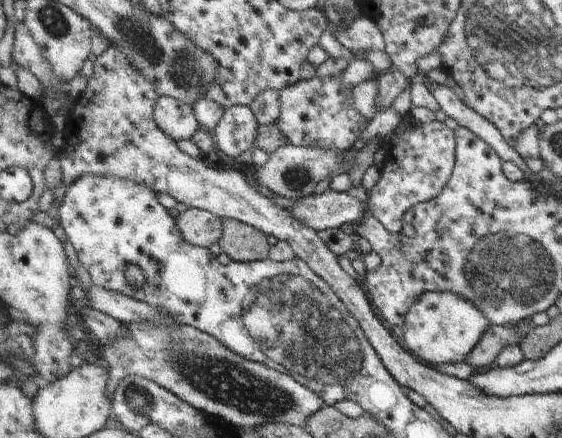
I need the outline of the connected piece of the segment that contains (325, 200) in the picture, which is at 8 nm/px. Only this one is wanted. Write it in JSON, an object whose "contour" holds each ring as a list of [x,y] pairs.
{"contour":[[[331,188],[322,194],[316,193],[298,199],[288,210],[300,225],[316,232],[338,229],[346,224],[356,225],[368,212],[366,203],[351,196],[350,192],[338,193]]]}

